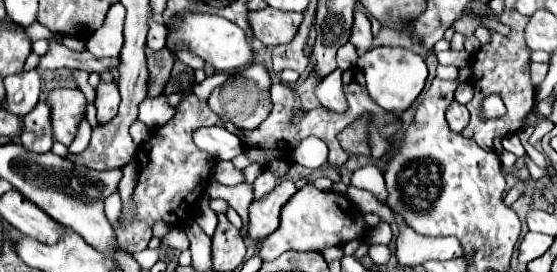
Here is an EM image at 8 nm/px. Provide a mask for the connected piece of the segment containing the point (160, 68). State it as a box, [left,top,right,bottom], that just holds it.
[147,49,173,97]

